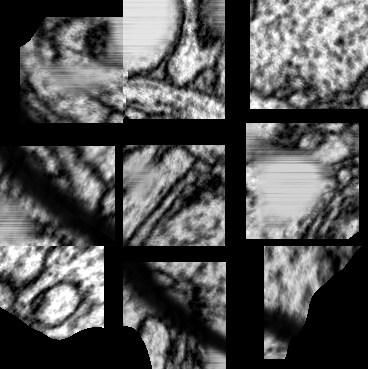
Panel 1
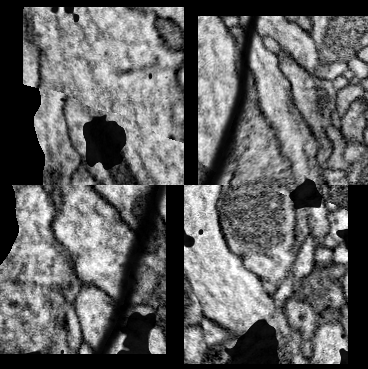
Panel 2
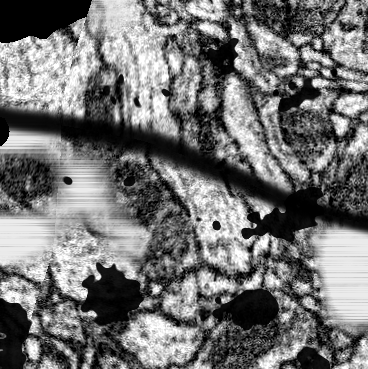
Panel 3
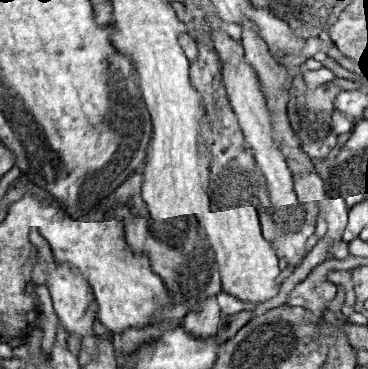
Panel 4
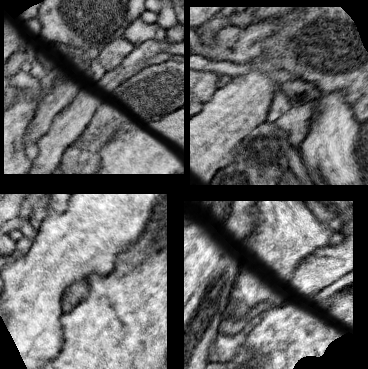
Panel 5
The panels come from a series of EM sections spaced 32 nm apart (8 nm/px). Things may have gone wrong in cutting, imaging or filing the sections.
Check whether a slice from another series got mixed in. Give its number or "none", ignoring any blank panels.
1

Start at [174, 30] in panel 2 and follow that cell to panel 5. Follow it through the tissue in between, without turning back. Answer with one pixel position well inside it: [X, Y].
[79, 288]

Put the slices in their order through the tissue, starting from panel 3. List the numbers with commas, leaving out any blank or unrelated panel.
3, 4, 5, 2

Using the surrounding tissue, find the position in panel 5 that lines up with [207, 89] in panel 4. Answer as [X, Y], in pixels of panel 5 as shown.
[93, 149]

